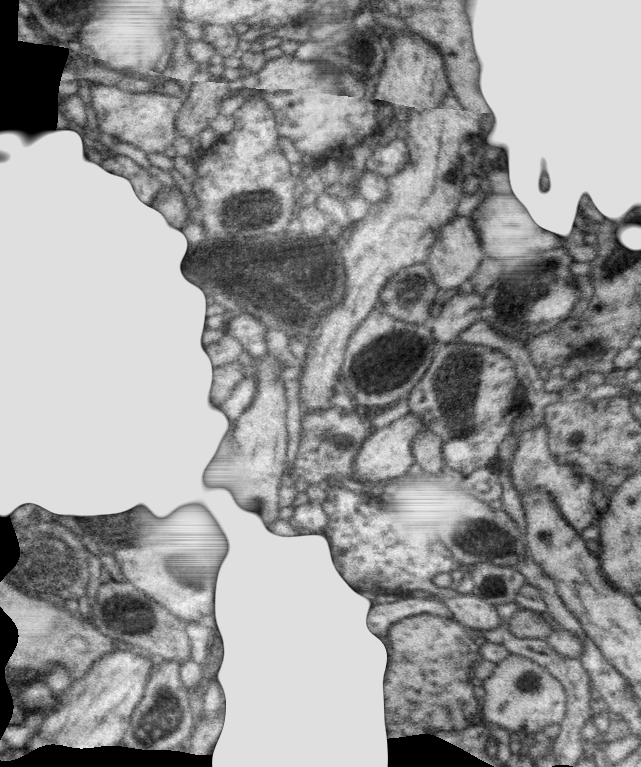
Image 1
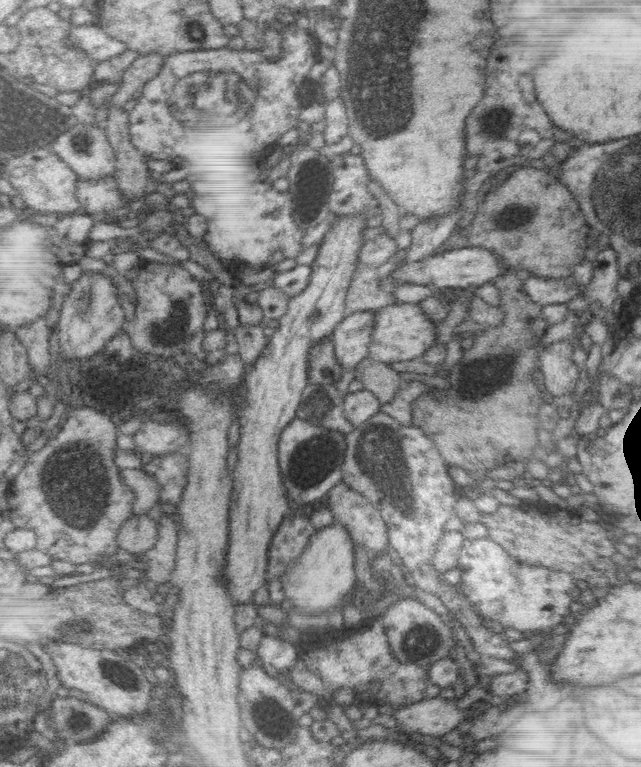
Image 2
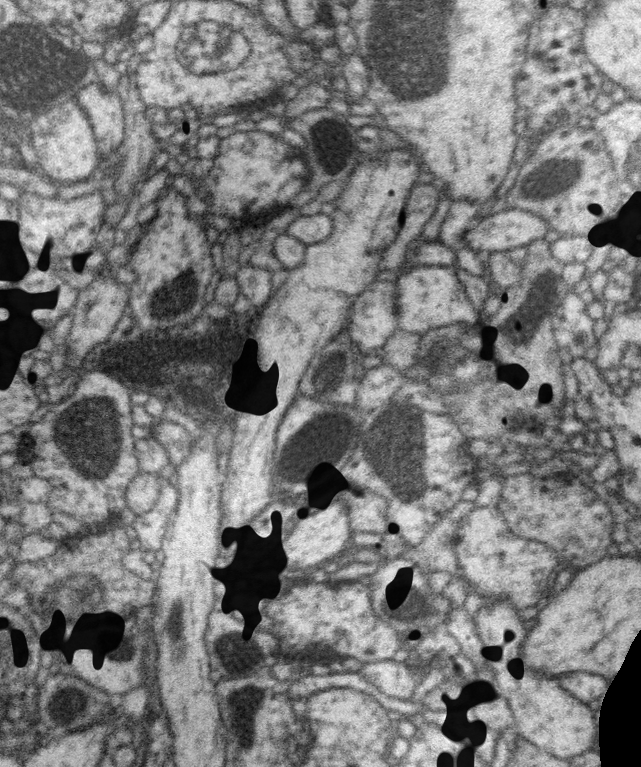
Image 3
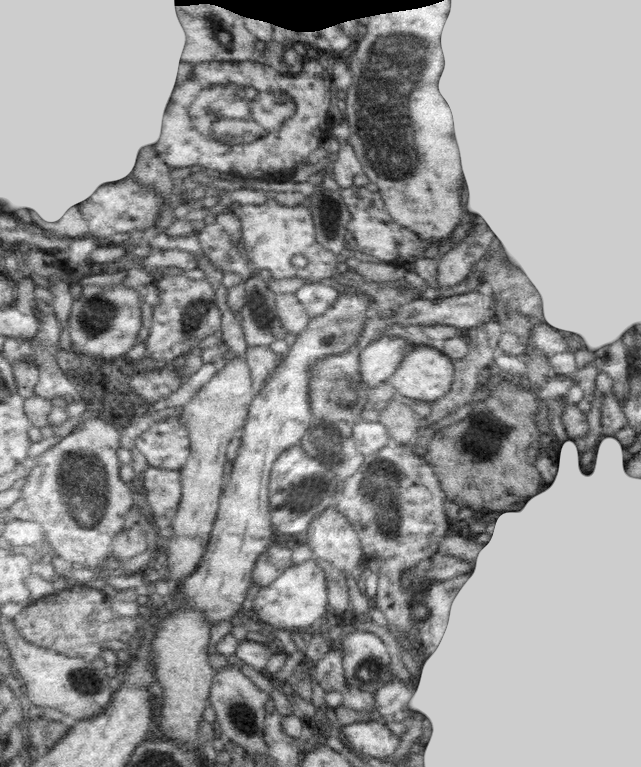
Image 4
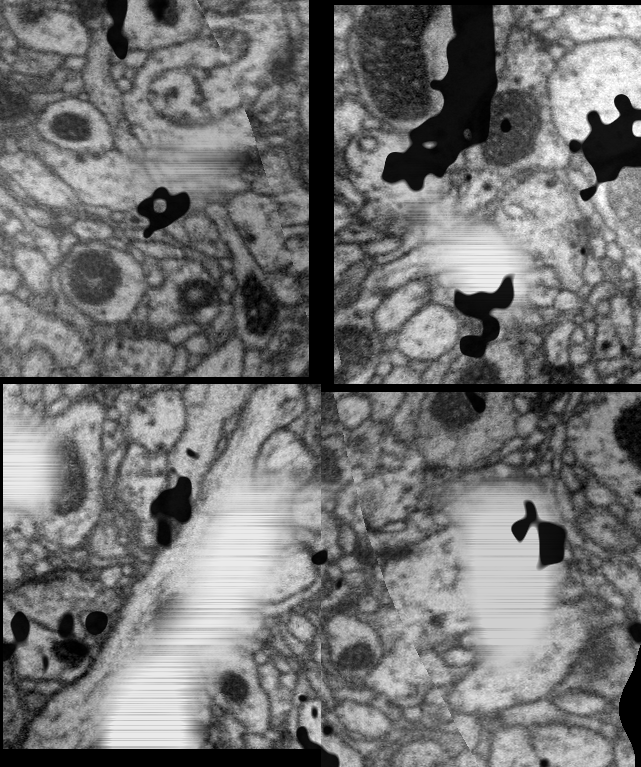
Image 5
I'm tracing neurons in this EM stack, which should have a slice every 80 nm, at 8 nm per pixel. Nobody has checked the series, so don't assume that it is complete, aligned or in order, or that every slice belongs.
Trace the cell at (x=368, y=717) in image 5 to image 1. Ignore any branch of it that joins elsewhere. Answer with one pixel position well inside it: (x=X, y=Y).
(x=472, y=611)

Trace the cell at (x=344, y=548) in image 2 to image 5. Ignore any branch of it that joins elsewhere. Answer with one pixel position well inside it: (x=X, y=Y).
(x=285, y=572)

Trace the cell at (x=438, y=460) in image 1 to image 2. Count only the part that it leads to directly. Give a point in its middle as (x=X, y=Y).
(x=366, y=525)

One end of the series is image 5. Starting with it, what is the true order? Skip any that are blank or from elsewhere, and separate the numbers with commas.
5, 4, 2, 3, 1

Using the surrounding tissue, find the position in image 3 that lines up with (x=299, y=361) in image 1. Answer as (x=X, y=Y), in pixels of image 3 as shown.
(x=227, y=468)

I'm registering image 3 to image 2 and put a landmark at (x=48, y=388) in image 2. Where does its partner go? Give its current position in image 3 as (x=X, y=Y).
(x=63, y=363)

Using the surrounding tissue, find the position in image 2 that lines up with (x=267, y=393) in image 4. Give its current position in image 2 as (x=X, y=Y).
(x=262, y=373)

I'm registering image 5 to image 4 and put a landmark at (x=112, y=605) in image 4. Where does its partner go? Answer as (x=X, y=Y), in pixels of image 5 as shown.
(x=96, y=583)

